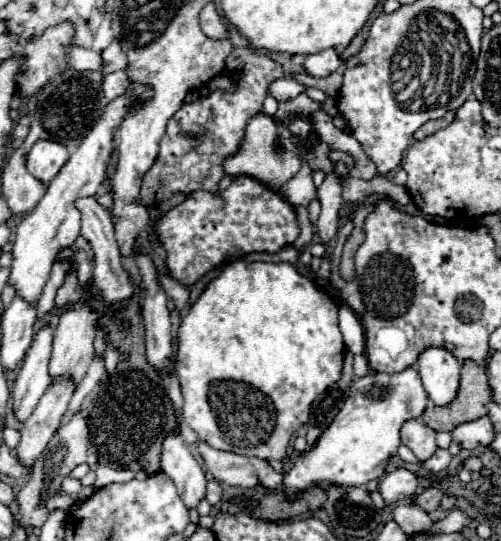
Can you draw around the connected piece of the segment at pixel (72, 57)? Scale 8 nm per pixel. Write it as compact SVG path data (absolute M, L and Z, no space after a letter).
M71 45L69 51L67 51L67 67L71 67L71 69L101 71L101 65L103 65L101 55L91 51L91 49L85 49L85 47L79 47L79 45Z

